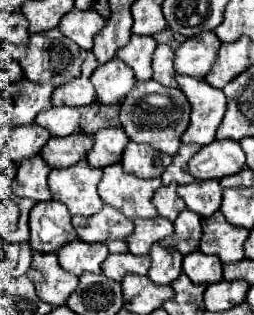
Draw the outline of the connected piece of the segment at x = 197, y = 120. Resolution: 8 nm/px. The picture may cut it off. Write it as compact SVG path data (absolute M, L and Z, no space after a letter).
M176 76L176 80L192 106L190 126L182 134L182 142L206 146L216 138L216 130L226 112L226 96L222 90L212 88L204 80L190 76Z

